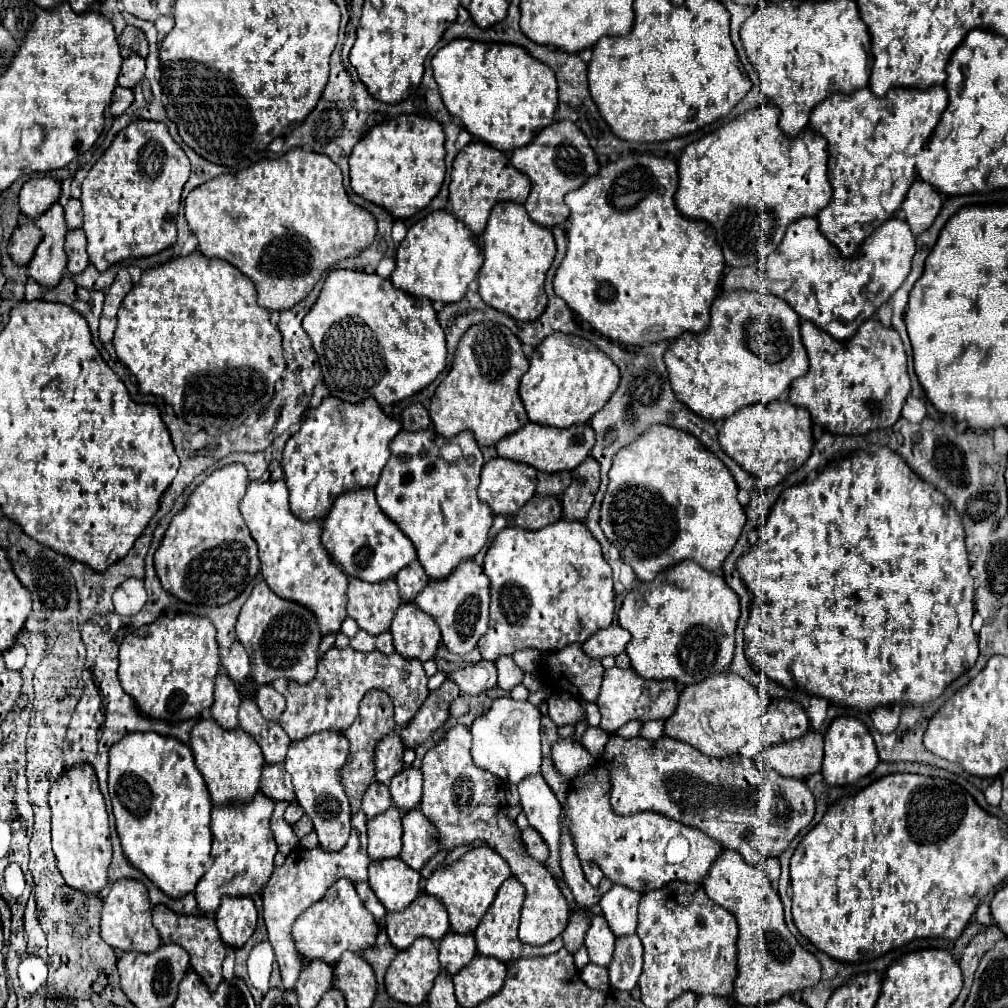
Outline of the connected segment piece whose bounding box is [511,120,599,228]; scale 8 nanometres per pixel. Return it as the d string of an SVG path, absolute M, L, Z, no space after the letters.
M571 120L553 122L551 126L535 134L531 144L515 148L511 152L511 164L531 178L531 194L525 202L529 218L549 228L563 224L569 216L569 208L563 202L565 194L569 190L581 188L585 180L599 170L597 156L593 148L587 144L587 136L583 136L583 132L579 132L579 128L571 124Z

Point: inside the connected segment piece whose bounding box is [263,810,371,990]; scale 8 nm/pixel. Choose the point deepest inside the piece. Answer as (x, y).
(306, 875)

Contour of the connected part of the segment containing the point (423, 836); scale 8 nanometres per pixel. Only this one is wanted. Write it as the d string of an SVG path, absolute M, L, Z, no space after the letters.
M419 808L403 816L403 850L399 858L413 870L421 870L439 852L439 832Z

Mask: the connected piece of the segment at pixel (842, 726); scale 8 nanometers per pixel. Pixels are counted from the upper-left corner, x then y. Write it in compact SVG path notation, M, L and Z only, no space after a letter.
M839 716L831 722L831 726L825 732L825 760L821 766L821 774L825 776L827 784L833 786L845 786L855 784L859 778L867 776L879 762L875 742L871 740L871 734L867 726L857 718L845 718Z

